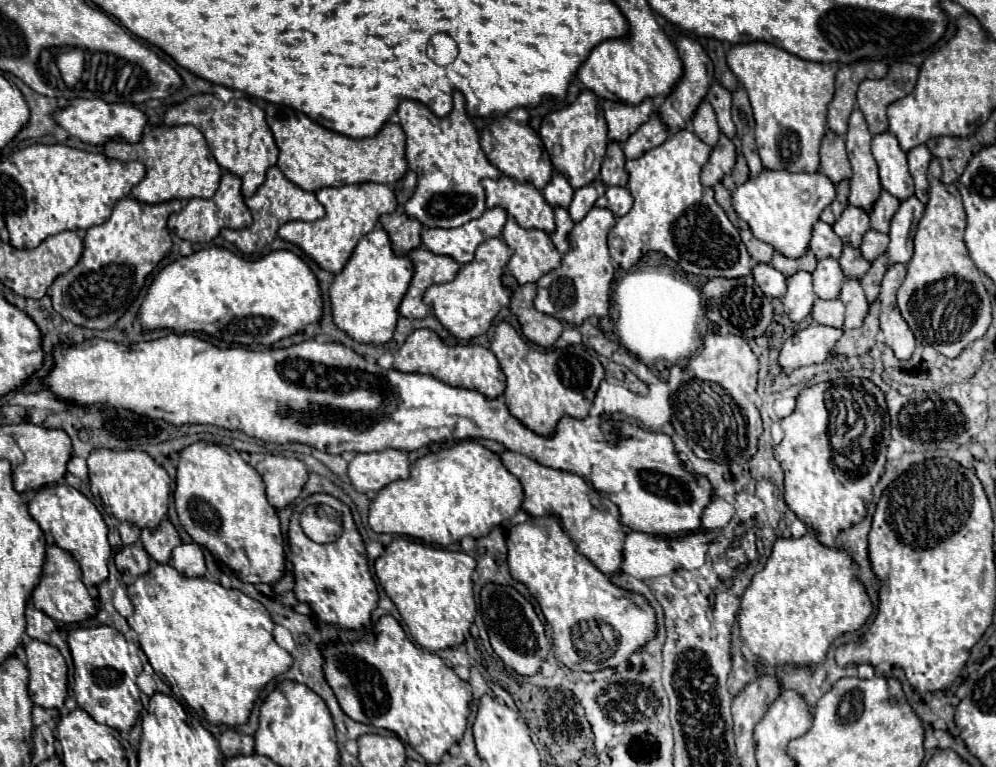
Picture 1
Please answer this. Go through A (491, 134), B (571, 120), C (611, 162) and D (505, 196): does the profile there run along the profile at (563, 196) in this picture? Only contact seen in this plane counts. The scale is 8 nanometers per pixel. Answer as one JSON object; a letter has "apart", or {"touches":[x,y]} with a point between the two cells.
{"A":{"touches":[549,181]},"B":{"touches":[565,178]},"C":"apart","D":{"touches":[546,200]}}

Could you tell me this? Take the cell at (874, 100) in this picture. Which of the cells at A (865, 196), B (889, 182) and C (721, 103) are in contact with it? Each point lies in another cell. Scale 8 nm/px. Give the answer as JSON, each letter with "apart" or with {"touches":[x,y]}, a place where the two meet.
{"A":{"touches":[864,119]},"B":{"touches":[880,133]},"C":"apart"}

